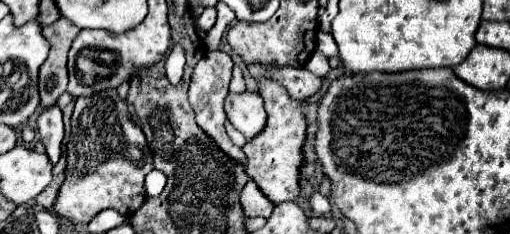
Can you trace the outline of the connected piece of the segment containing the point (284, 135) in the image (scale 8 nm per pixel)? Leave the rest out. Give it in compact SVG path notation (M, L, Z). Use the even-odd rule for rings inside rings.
M260 80L260 96L264 98L268 122L264 132L260 132L256 138L244 144L246 154L246 172L248 176L260 186L260 190L274 202L280 204L284 200L294 200L298 196L298 168L302 164L302 144L306 136L306 122L304 114L300 110L300 104L280 88L280 84Z

